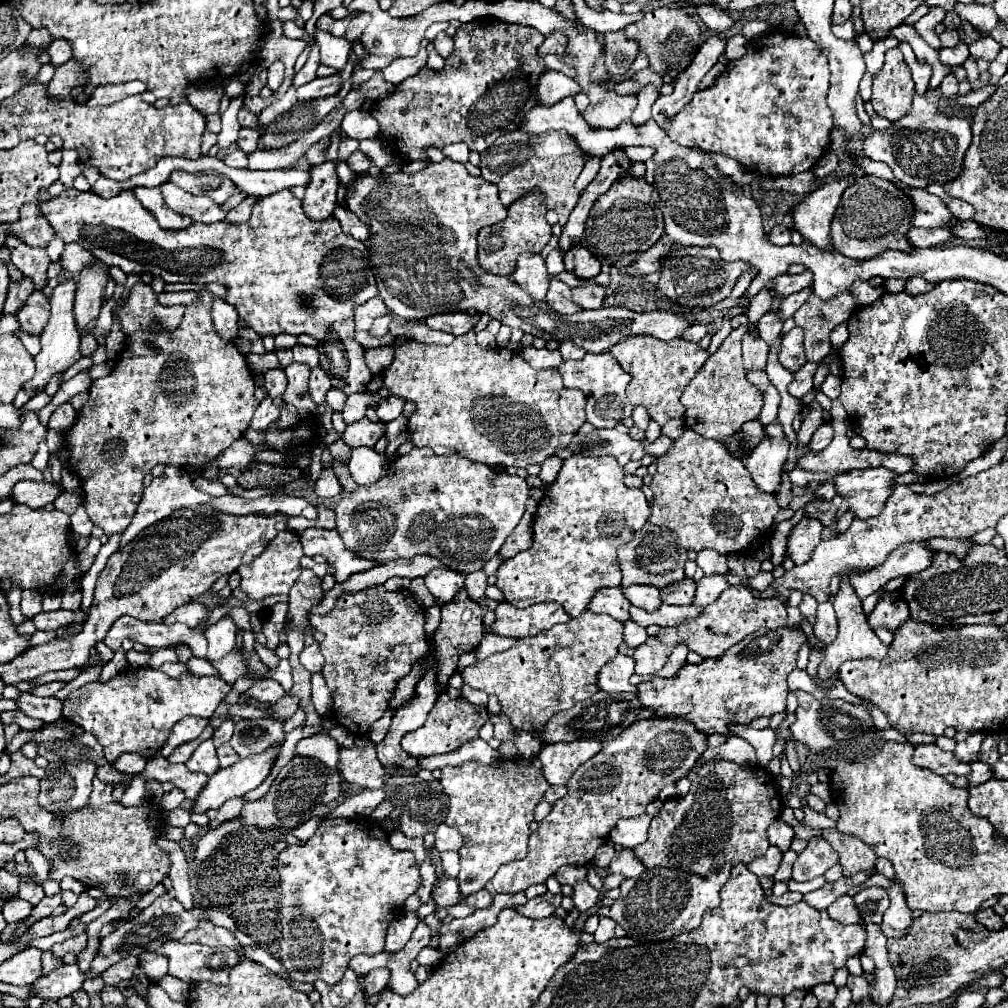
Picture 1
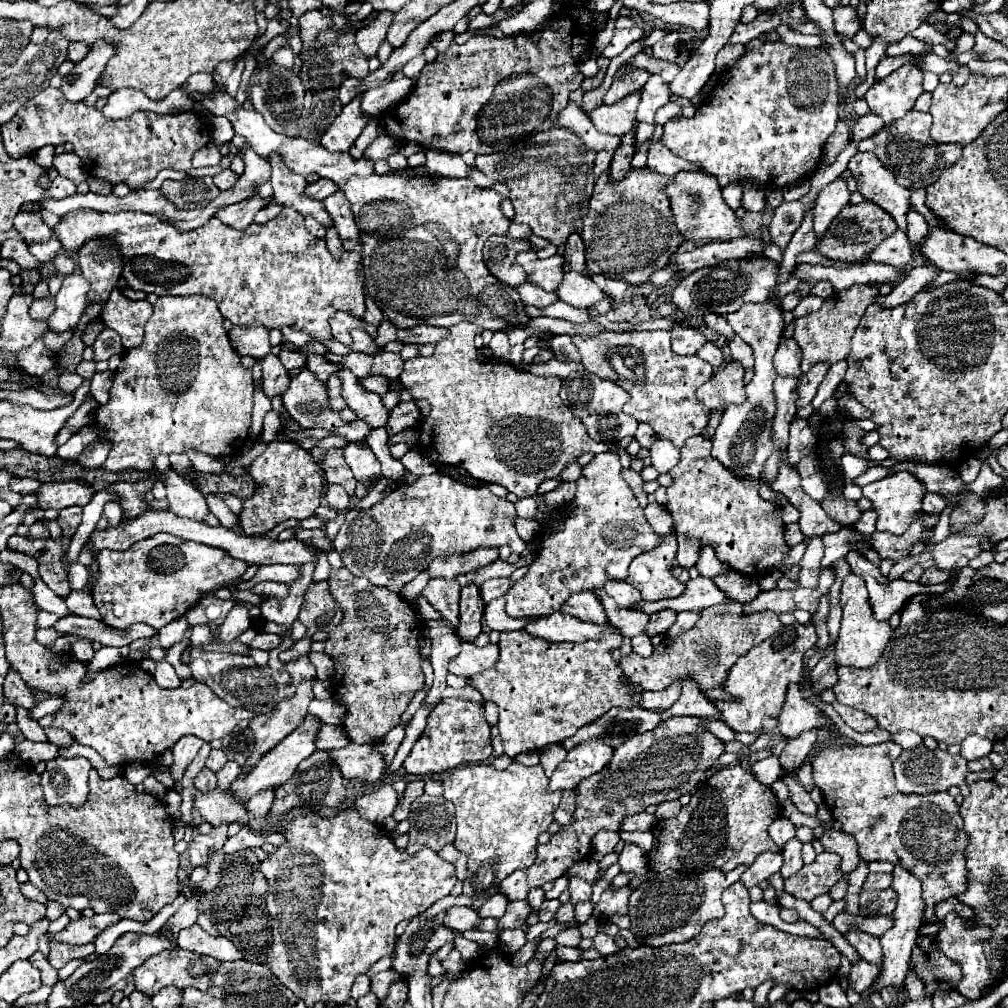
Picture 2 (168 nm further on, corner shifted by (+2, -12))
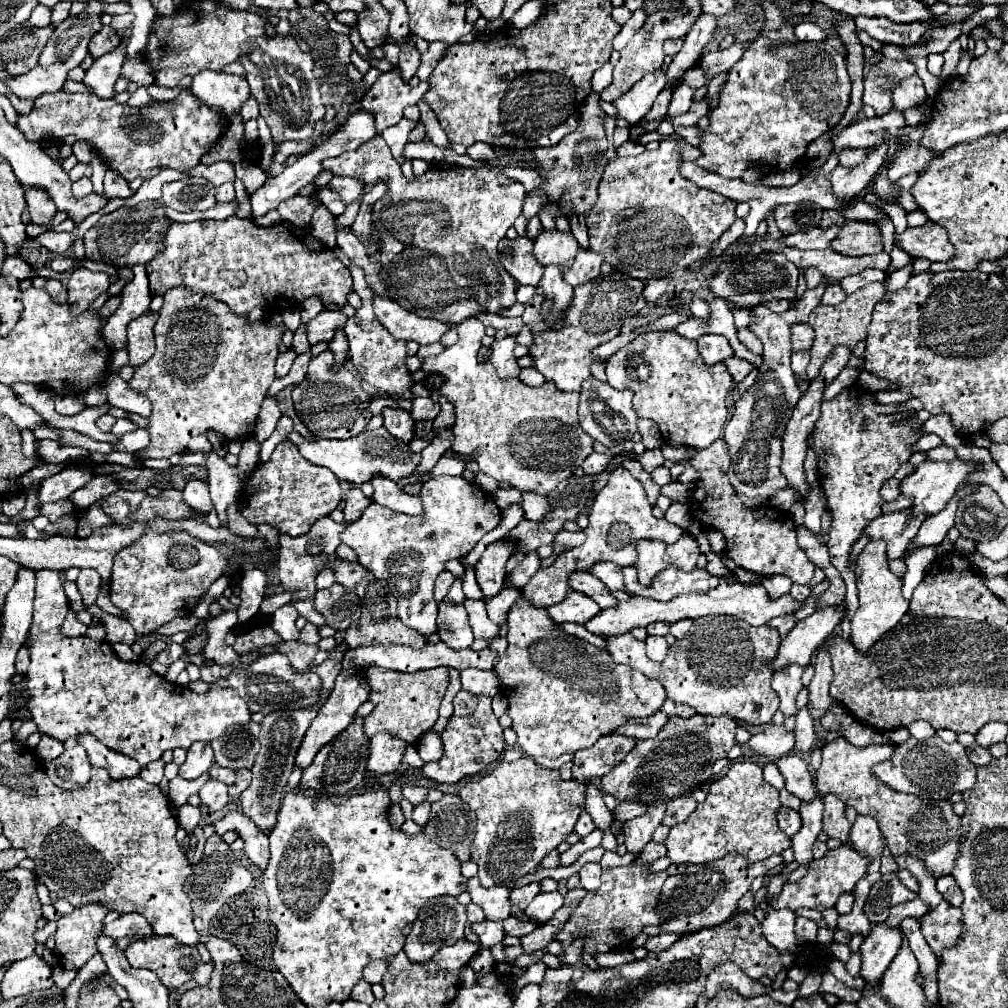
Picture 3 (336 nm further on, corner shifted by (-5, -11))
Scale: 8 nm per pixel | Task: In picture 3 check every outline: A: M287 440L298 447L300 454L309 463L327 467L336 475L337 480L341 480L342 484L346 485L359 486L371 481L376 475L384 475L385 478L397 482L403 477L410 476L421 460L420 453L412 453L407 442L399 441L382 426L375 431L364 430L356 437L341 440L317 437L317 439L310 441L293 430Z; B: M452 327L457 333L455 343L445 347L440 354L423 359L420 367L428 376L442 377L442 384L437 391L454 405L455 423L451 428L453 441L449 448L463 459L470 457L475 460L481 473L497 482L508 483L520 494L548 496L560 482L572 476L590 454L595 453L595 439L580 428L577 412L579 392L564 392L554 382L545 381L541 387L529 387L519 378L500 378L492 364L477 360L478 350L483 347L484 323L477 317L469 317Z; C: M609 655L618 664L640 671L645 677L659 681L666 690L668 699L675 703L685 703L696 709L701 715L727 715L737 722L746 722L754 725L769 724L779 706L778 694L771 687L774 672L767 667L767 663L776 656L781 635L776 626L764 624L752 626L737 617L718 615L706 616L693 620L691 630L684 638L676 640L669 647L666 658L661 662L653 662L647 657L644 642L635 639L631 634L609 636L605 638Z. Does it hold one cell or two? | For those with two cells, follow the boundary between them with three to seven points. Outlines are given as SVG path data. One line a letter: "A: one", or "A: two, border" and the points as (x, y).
A: one
B: one
C: one

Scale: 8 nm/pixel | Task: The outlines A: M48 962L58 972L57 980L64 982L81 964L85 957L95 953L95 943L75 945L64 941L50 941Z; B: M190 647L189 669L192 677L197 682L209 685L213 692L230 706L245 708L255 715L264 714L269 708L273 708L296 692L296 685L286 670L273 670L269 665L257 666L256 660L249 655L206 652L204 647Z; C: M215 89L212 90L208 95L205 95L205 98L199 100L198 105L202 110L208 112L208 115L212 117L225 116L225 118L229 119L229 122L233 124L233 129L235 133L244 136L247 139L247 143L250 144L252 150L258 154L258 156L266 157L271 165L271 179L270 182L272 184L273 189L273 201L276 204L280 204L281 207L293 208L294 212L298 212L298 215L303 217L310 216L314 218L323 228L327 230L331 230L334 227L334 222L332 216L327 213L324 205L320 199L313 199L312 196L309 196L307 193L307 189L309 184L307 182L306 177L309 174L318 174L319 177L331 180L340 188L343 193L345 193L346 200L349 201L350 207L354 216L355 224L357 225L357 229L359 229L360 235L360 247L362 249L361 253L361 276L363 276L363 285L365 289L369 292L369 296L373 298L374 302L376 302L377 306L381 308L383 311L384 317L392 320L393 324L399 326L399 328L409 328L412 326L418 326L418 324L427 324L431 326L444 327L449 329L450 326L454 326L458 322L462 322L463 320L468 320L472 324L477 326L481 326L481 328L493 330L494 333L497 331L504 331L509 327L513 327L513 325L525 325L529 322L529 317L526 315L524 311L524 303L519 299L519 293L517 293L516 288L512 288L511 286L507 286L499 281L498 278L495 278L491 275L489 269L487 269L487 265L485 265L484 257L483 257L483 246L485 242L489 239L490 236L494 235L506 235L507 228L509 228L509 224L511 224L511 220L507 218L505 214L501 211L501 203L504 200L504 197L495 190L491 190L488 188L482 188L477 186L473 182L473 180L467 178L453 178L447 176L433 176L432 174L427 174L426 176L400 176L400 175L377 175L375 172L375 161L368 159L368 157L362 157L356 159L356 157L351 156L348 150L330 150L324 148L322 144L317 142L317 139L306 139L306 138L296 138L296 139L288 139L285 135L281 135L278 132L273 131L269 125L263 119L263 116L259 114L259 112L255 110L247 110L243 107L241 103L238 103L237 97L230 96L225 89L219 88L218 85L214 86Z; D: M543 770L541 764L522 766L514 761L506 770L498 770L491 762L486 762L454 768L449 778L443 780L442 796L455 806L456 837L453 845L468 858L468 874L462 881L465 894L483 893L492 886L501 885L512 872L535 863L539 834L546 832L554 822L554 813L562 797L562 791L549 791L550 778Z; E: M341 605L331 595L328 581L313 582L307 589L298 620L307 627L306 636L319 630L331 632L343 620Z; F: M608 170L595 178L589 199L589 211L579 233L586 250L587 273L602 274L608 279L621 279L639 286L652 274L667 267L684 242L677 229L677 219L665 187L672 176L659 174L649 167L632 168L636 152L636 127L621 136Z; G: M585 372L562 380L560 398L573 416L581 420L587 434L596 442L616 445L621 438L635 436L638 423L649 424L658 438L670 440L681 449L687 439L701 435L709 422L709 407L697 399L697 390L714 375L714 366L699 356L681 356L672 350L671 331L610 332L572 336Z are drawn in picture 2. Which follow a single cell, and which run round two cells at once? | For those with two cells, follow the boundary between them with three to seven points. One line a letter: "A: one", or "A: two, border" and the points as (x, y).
A: two, border (84, 959), (75, 957), (57, 970)
B: one
C: two, border (267, 158), (272, 151), (276, 150), (286, 165), (297, 174), (305, 177)
D: one
E: one
F: two, border (631, 166), (625, 175), (617, 180), (609, 177), (608, 169)
G: two, border (585, 372), (598, 375), (619, 385), (629, 397), (623, 405), (623, 410), (638, 422)

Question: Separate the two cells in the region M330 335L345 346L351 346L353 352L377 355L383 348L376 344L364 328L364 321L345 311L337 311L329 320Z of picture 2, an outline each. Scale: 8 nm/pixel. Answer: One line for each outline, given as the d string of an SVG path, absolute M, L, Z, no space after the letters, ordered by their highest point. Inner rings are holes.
M337 311L333 317L330 317L329 327L332 338L345 346L351 346L353 343L350 329L365 329L364 321L360 317L354 317L345 311Z
M350 329L350 335L353 337L351 350L363 354L377 355L383 351L383 348L376 344L375 338L370 336L365 329Z

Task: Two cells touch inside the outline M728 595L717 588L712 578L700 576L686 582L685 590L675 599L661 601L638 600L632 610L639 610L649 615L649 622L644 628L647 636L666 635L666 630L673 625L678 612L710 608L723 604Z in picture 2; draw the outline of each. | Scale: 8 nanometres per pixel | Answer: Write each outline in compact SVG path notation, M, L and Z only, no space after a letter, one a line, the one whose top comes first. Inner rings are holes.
M700 576L686 582L685 590L681 596L675 599L663 599L661 601L638 600L632 605L632 610L639 610L649 616L661 610L673 610L684 612L710 608L717 604L723 604L728 595L717 588L712 578Z
M661 610L649 616L649 622L644 628L647 636L666 635L666 630L673 625L678 612L673 610Z

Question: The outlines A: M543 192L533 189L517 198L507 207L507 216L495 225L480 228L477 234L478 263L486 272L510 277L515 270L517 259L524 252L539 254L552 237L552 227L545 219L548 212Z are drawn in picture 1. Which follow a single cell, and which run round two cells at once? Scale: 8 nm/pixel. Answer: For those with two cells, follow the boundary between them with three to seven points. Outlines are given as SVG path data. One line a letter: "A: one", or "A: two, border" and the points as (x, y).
A: one

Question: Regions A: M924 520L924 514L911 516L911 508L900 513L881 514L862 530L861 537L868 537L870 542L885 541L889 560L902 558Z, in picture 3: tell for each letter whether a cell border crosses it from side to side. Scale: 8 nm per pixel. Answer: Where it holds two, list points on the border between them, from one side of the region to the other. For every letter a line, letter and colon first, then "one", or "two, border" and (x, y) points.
A: one

